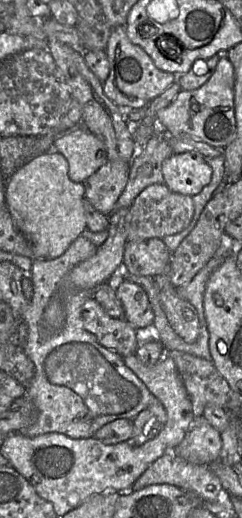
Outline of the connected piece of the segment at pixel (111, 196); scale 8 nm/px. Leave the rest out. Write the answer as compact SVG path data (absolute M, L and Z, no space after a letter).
M108 161L84 182L84 199L109 216L127 185L129 166L123 161Z

